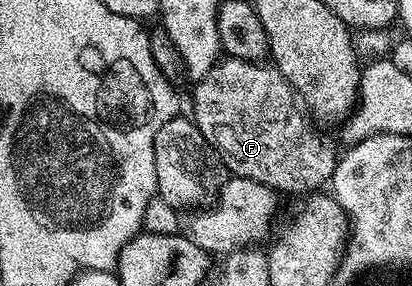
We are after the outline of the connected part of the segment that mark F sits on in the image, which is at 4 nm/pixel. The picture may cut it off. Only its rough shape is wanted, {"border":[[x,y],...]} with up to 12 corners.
{"border":[[224,57],[190,118],[235,178],[315,192],[338,150],[275,66]]}

